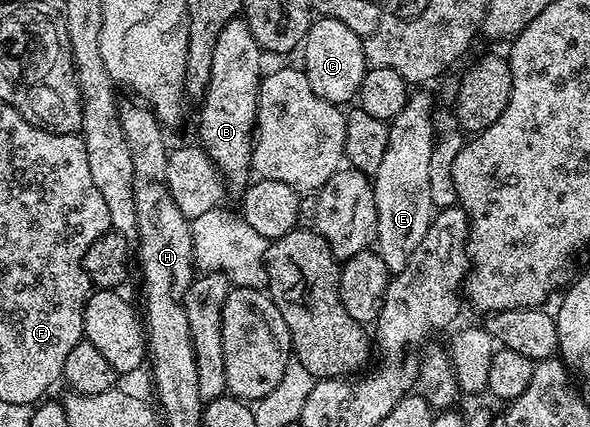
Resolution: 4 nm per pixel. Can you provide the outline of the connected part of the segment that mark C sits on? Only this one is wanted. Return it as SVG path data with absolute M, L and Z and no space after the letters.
M329 18L315 19L310 25L310 33L306 35L301 52L301 63L308 82L312 82L312 90L320 94L320 98L343 102L353 101L357 97L368 65L360 38L356 38L356 34L352 34L344 22Z

